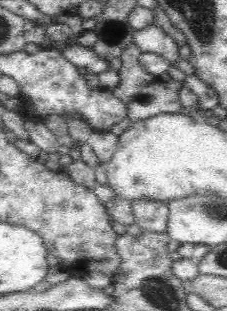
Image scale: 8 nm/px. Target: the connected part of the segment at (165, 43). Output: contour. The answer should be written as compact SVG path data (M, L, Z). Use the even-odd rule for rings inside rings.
M150 25L141 31L136 30L133 43L142 53L154 53L162 56L170 66L181 59L179 45L170 35L166 35L160 26Z

